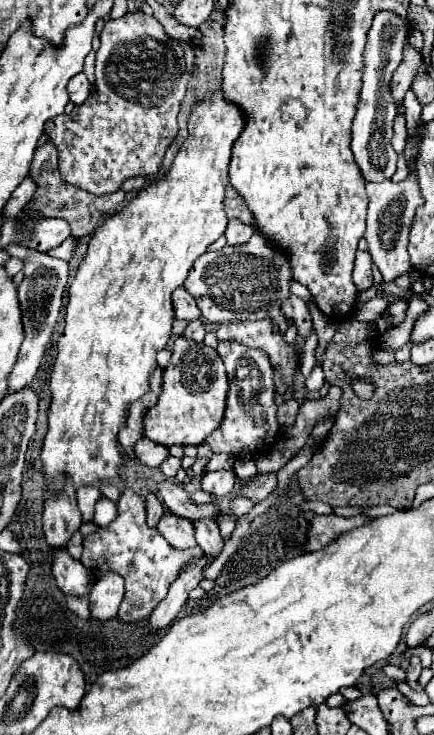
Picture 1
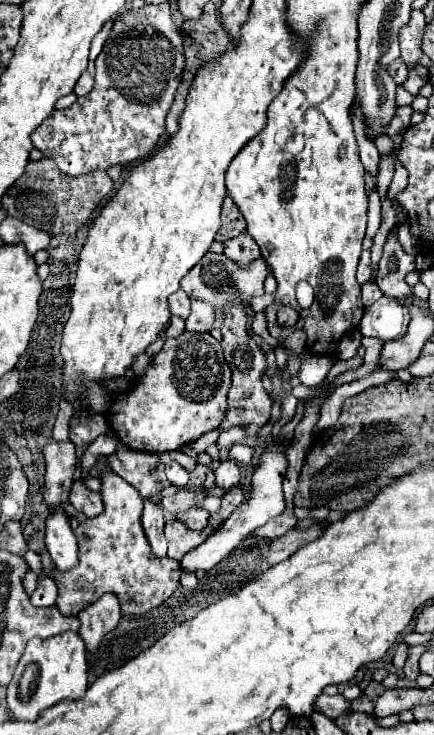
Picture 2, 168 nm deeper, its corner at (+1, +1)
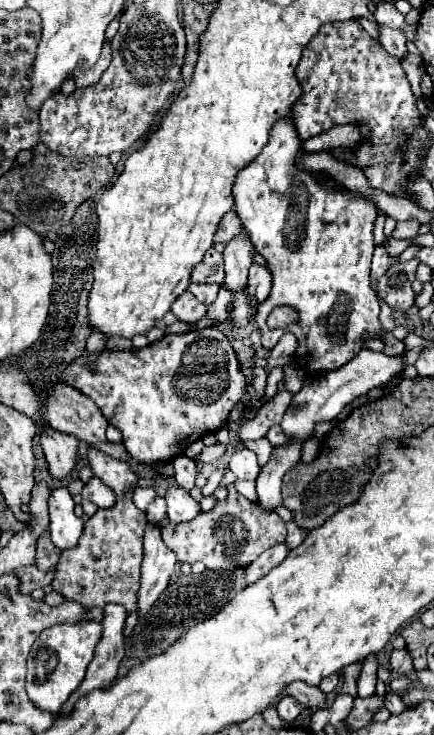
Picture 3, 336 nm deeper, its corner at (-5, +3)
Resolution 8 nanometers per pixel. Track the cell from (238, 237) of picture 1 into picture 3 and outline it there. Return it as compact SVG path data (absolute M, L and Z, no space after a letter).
M253 265L249 269L249 281L247 281L247 293L257 303L263 303L271 291L271 273L263 265Z

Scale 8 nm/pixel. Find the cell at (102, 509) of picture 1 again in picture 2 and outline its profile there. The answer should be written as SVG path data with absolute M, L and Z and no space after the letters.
M75 481L73 489L71 489L71 497L69 503L73 503L73 507L77 511L81 511L85 517L99 517L103 511L103 499L99 493L89 491L83 481Z

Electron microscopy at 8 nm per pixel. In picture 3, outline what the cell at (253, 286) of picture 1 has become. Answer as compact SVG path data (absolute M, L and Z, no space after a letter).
M213 247L207 251L203 261L193 267L191 271L191 281L193 283L223 283L225 273L223 273L223 255L217 253Z

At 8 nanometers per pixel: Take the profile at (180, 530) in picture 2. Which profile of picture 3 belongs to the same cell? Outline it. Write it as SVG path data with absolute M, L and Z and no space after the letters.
M229 491L225 501L215 503L207 513L199 513L187 523L167 523L161 527L161 537L165 545L177 555L179 563L205 563L213 571L235 571L249 567L265 549L275 547L275 543L285 543L285 523L277 513L263 511L259 505L245 499L241 493Z

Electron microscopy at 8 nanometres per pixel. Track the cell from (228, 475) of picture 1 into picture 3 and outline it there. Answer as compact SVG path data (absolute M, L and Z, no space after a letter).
M249 449L235 451L229 459L229 469L239 477L239 479L257 479L261 467L257 463L257 455Z

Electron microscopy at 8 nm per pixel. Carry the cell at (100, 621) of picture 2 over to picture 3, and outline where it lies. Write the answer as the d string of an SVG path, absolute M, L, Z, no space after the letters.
M107 605L103 619L103 639L95 649L95 659L91 661L85 681L79 685L79 689L63 703L59 715L67 717L75 703L85 697L93 689L105 689L111 687L111 683L117 679L117 669L121 659L125 657L125 641L123 641L123 623L127 617L127 611L123 605Z

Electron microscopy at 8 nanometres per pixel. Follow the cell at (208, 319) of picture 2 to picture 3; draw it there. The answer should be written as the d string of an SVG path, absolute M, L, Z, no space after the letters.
M191 283L189 285L189 291L199 299L203 301L205 305L211 305L215 299L217 299L217 291L219 291L219 283Z

